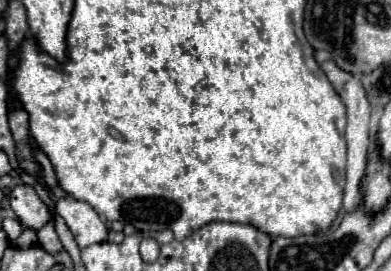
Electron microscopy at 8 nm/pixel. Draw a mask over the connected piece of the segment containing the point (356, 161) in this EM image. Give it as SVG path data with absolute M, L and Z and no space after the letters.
M324 61L322 69L326 71L330 83L334 85L336 93L342 97L346 109L348 109L348 127L346 127L346 141L348 141L348 165L346 165L346 189L344 189L344 207L348 213L356 211L362 203L362 195L360 195L360 181L364 177L364 169L366 169L366 157L370 151L370 103L366 97L366 89L362 87L360 79L348 71L342 71L334 61Z

